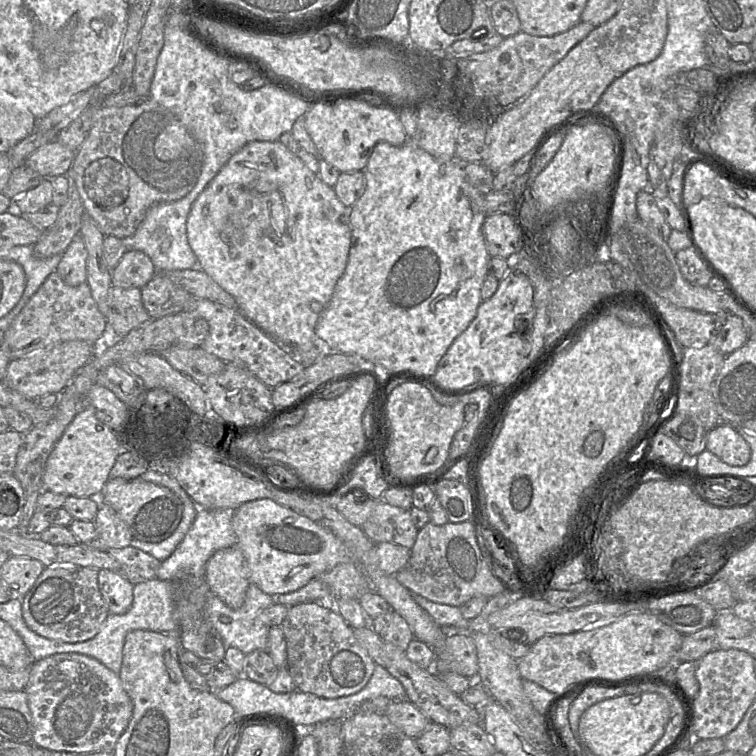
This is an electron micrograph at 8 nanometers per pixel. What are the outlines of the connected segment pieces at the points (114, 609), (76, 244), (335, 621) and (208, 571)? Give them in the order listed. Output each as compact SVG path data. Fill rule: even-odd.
M98 570L100 592L111 614L125 614L133 602L133 584L117 572Z
M78 235L66 251L57 267L57 272L65 284L75 287L87 282L88 251L83 238Z
M307 602L291 606L281 628L286 640L285 668L296 690L334 699L358 693L369 682L376 664L356 640L353 628L330 604Z
M238 546L215 552L205 566L205 578L211 592L228 607L238 609L244 604L251 583L244 554Z

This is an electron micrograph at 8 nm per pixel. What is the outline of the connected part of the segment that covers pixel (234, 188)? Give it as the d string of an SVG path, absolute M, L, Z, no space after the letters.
M279 140L251 141L227 161L194 201L187 220L187 238L199 261L199 267L233 296L240 312L248 320L280 345L291 344L295 348L309 351L321 345L316 337L316 325L347 265L352 243L349 222L350 208L339 200L333 187L324 183L318 173L313 173L297 155Z

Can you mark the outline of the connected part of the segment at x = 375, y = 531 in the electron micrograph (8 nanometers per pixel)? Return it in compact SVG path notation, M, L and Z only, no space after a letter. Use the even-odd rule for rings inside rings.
M379 501L362 525L364 534L374 543L389 542L411 549L419 530L413 524L410 510Z

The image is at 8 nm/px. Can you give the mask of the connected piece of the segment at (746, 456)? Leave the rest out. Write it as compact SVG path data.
M720 424L707 431L706 449L731 466L744 466L751 458L749 444L729 424Z

